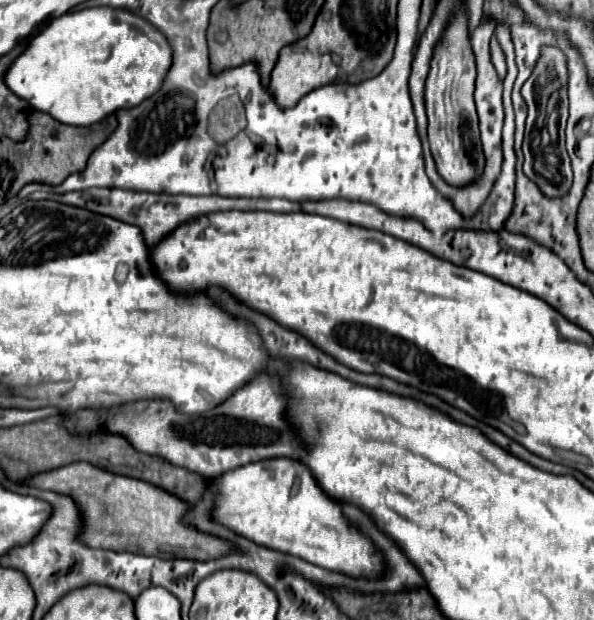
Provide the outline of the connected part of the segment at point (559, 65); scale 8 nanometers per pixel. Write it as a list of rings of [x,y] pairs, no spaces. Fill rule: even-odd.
[[[542,46],[540,58],[536,60],[532,76],[522,86],[522,98],[528,104],[526,132],[524,132],[524,174],[538,184],[542,194],[554,198],[564,196],[572,184],[572,168],[570,158],[564,146],[564,128],[568,120],[568,70],[566,56],[562,50]]]

